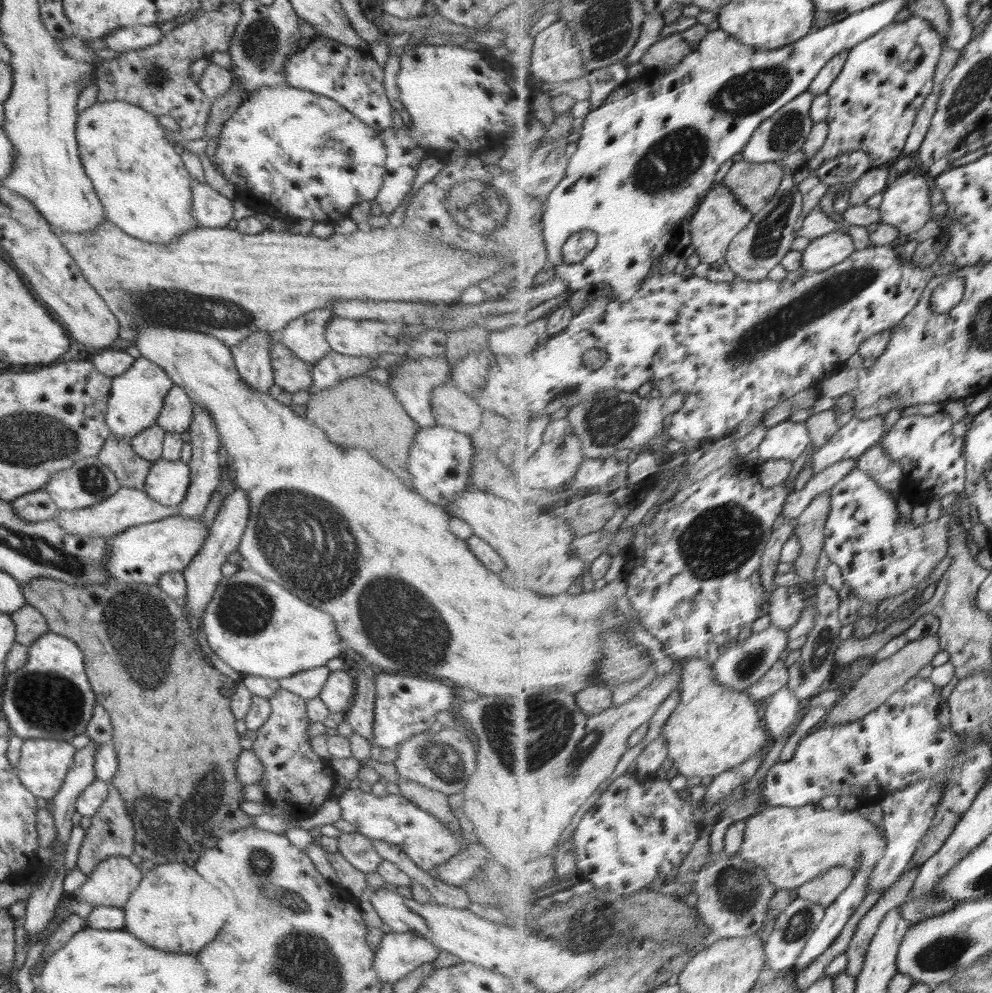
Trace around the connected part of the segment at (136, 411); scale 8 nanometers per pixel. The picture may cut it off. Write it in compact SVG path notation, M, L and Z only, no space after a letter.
M142 355L135 358L130 368L112 379L112 388L107 402L106 424L114 437L130 440L157 423L164 397L172 387L170 378L163 368Z

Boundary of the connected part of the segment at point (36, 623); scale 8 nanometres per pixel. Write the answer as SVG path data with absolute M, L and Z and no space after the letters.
M29 605L10 614L10 619L15 626L15 642L26 647L30 647L39 636L49 631L44 616Z

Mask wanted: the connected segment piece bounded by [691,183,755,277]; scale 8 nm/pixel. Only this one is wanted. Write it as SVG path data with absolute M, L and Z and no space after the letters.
M719 184L705 198L705 201L699 206L698 212L692 216L691 229L693 232L693 242L698 248L701 263L695 269L699 277L709 276L711 265L715 262L724 260L730 251L730 246L744 229L749 228L755 214L749 209L738 195L728 186Z

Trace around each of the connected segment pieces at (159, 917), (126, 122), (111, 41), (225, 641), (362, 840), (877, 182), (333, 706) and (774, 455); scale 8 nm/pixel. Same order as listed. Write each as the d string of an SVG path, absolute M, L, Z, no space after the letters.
M170 863L154 866L146 871L123 906L125 926L123 930L140 941L164 952L200 952L218 934L218 930L230 918L230 904L222 892L210 886L194 867Z
M104 101L80 112L77 120L75 138L82 168L102 203L105 220L113 222L130 237L162 245L174 243L187 230L199 226L190 208L193 199L190 174L156 116L128 102Z
M137 24L132 27L120 27L105 36L108 48L116 52L140 50L156 44L162 37L159 25Z
M250 568L237 570L234 575L219 581L201 619L211 650L218 654L224 664L238 672L241 678L263 676L278 680L311 668L326 666L330 659L342 657L343 644L330 616L296 598L278 583L262 578L262 575Z
M341 832L337 836L338 850L341 856L349 863L363 872L375 872L382 863L382 858L374 848L371 839L356 832Z
M882 166L874 167L871 169L862 179L858 181L858 184L850 192L850 205L862 206L878 193L887 191L888 182L890 180L890 173L892 167Z
M350 670L330 671L317 696L332 713L346 713L355 695L355 679Z
M786 421L770 428L766 440L760 445L760 460L791 460L796 462L806 448L813 444L807 422Z

